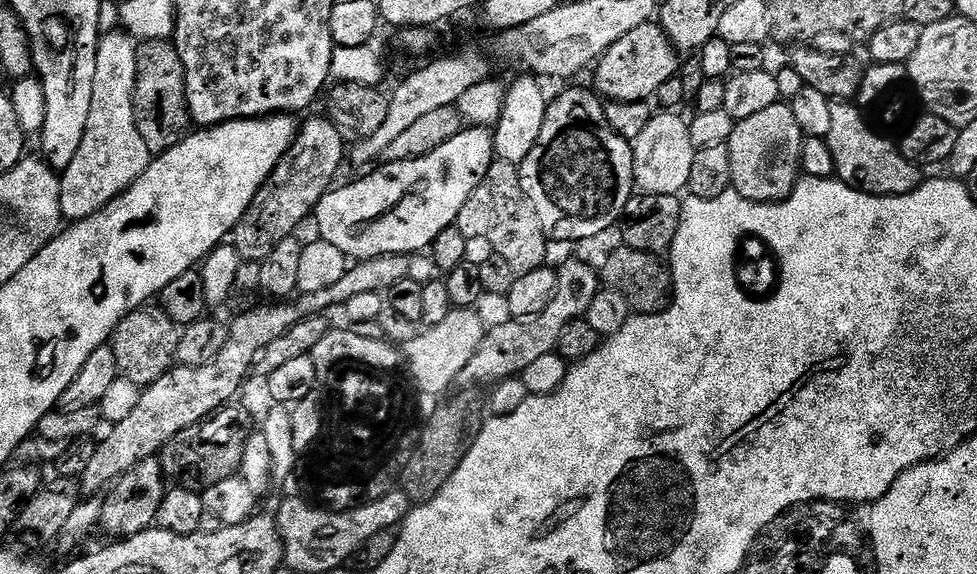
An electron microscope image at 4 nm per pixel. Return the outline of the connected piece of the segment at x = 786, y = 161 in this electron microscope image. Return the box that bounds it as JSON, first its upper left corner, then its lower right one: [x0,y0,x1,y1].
[727,102,805,204]

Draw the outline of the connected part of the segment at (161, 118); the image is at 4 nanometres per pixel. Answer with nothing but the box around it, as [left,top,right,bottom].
[134,40,192,157]

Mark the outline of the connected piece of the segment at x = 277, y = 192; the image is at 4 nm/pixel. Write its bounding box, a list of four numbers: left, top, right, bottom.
[230,116,346,262]

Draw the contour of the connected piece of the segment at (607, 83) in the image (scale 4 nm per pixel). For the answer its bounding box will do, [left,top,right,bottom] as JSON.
[594,22,681,102]

